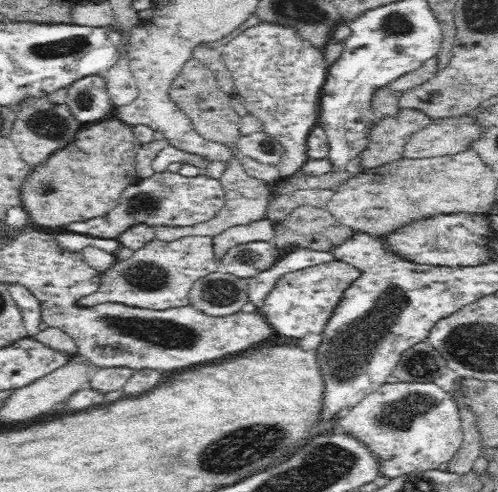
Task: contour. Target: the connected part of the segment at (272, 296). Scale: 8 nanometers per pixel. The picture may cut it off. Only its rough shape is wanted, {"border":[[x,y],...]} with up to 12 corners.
{"border":[[336,259],[288,273],[259,313],[276,336],[321,334],[358,275]]}

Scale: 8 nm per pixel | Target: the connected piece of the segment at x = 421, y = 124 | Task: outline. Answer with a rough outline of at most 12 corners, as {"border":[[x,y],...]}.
{"border":[[400,108],[370,124],[362,170],[401,159],[405,142],[434,118]]}

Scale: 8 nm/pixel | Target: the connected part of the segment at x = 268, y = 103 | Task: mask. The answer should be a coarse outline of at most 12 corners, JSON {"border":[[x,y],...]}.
{"border":[[276,21],[218,49],[231,97],[284,145],[280,177],[308,160],[329,66]]}

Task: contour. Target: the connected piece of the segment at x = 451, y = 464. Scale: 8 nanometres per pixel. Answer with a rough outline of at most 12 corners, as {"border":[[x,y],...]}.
{"border":[[462,418],[460,448],[446,462],[450,474],[466,476],[480,457],[479,434]]}

